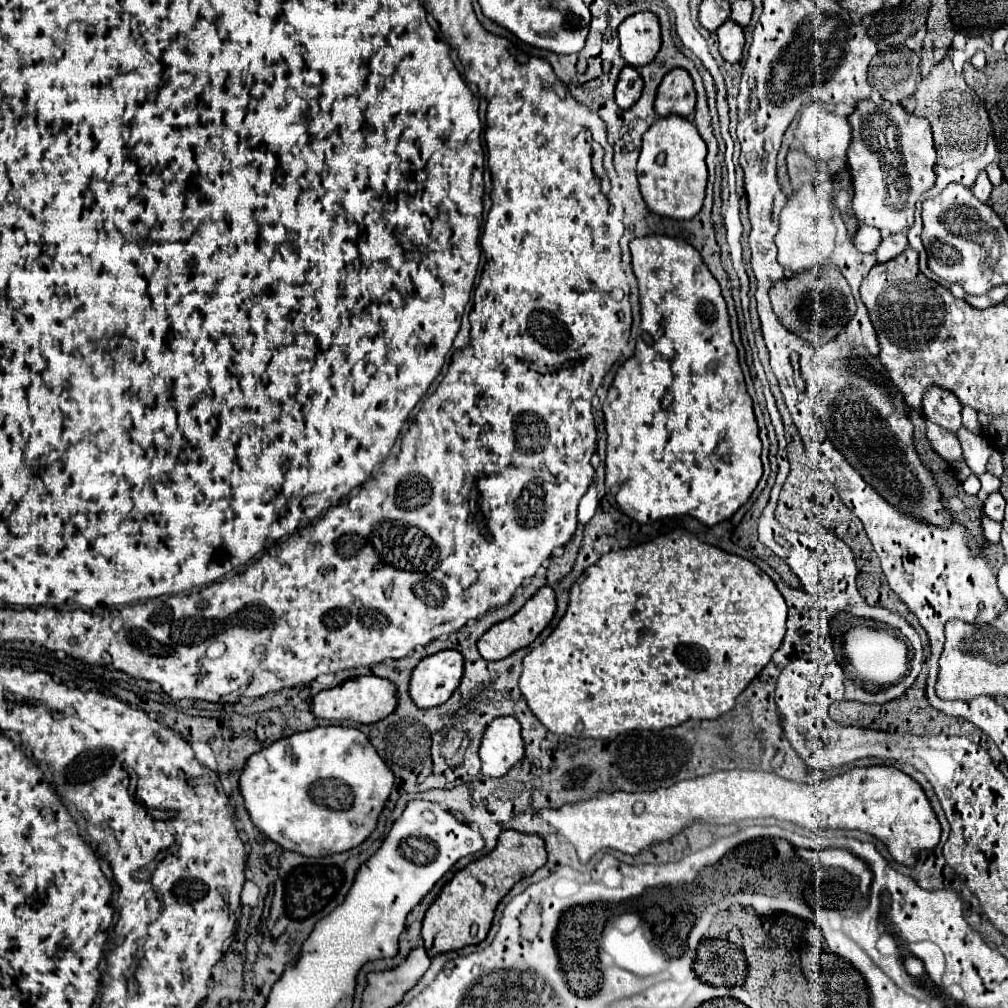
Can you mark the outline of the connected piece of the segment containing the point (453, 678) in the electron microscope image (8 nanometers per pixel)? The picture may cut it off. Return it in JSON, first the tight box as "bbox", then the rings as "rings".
{"bbox":[409,650,463,708],"rings":[[[443,650],[417,664],[411,676],[409,694],[419,708],[443,704],[461,684],[463,656],[457,650]]]}

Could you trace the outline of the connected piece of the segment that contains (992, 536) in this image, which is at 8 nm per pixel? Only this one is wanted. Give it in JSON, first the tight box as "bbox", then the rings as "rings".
{"bbox":[981,516,1001,544],"rings":[[[981,516],[981,526],[983,526],[985,540],[989,540],[991,544],[997,544],[999,542],[999,534],[1001,534],[1001,524],[999,522],[993,522],[987,516]]]}

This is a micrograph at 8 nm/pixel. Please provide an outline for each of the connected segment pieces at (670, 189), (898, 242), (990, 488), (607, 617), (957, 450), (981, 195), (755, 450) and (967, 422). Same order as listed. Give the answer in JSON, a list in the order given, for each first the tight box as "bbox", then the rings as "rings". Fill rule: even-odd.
[{"bbox":[637,116,707,220],"rings":[[[677,116],[659,118],[643,134],[643,148],[637,162],[637,178],[647,208],[667,218],[691,220],[701,210],[705,198],[707,186],[705,156],[707,146],[693,122]]]},{"bbox":[875,232,907,262],"rings":[[[899,232],[899,234],[891,234],[891,236],[883,238],[875,254],[877,254],[879,262],[887,262],[887,260],[893,260],[895,256],[899,256],[905,248],[907,248],[907,236],[905,236],[905,232]]]},{"bbox":[977,472,1001,494],"rings":[[[983,472],[983,474],[979,474],[977,478],[981,480],[981,488],[983,488],[987,494],[991,494],[991,492],[997,492],[997,490],[999,490],[999,484],[1001,484],[1001,480],[999,480],[999,478],[995,478],[993,474],[989,474],[989,472]]]},{"bbox":[519,528,787,740],"rings":[[[677,528],[641,546],[601,556],[601,560],[591,568],[591,574],[587,574],[587,578],[581,578],[575,584],[567,612],[557,624],[557,628],[551,632],[551,636],[525,656],[519,688],[531,712],[553,734],[613,740],[615,736],[631,730],[661,730],[667,726],[679,726],[687,720],[715,720],[735,706],[735,698],[767,666],[773,652],[781,646],[781,640],[785,636],[785,620],[787,620],[787,604],[781,592],[775,588],[773,580],[767,574],[763,574],[761,568],[757,568],[753,562],[741,556],[723,552],[721,548],[697,540],[683,528]],[[579,724],[583,726],[583,732],[577,732]]]},{"bbox":[926,422,963,464],"rings":[[[927,422],[926,434],[933,446],[933,450],[943,458],[947,460],[949,464],[955,464],[963,458],[963,451],[957,436],[952,432],[947,432],[944,428],[937,425],[931,425],[931,422]]]},{"bbox":[971,172,993,202],"rings":[[[985,172],[977,178],[977,182],[975,182],[975,186],[973,186],[971,190],[973,190],[973,194],[975,194],[981,202],[987,202],[987,200],[989,200],[989,194],[991,194],[993,186],[991,186],[991,182],[989,182],[989,178],[987,178]]]},{"bbox":[603,236,763,526],"rings":[[[645,236],[645,240],[635,238],[631,242],[631,254],[633,254],[633,272],[637,276],[639,294],[641,294],[641,334],[637,338],[635,354],[617,370],[615,380],[609,388],[605,404],[603,404],[605,430],[607,430],[607,458],[605,458],[607,498],[615,508],[619,508],[623,514],[627,514],[629,518],[633,518],[641,524],[649,524],[649,522],[669,518],[669,516],[687,514],[707,526],[715,526],[727,518],[731,518],[747,502],[747,498],[751,496],[751,492],[755,490],[755,486],[763,474],[761,458],[759,458],[759,454],[761,454],[759,428],[755,422],[751,396],[747,394],[747,388],[745,388],[743,372],[741,372],[739,358],[737,358],[737,348],[731,338],[729,314],[727,314],[727,306],[725,306],[723,294],[721,294],[721,286],[713,278],[709,268],[705,266],[701,254],[697,254],[697,250],[683,238],[671,238],[671,236]]]},{"bbox":[963,406,981,434],"rings":[[[963,406],[963,426],[967,426],[975,434],[981,434],[981,424],[977,422],[977,412],[971,406]]]}]

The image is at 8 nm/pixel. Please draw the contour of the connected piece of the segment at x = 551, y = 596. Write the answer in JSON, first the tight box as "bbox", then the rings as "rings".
{"bbox":[477,586,557,660],"rings":[[[543,586],[533,598],[527,600],[527,604],[525,604],[515,616],[511,616],[509,620],[503,620],[503,622],[499,622],[499,624],[495,624],[493,628],[489,628],[489,630],[481,636],[481,640],[477,642],[481,656],[483,656],[485,660],[501,660],[501,658],[507,658],[509,654],[513,654],[513,652],[517,652],[517,650],[529,646],[529,644],[547,628],[547,624],[553,620],[555,608],[557,608],[557,602],[555,602],[555,592],[553,592],[553,588]]]}

